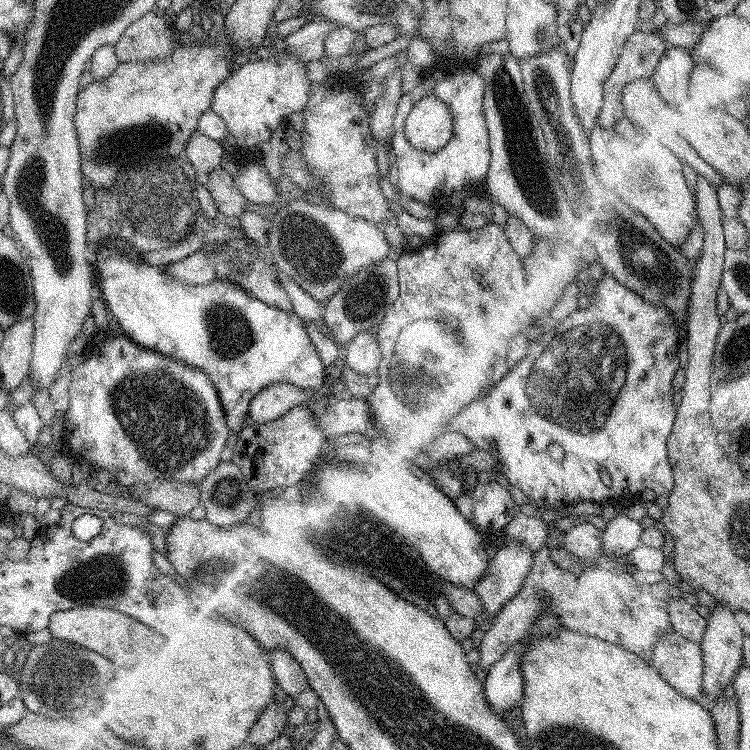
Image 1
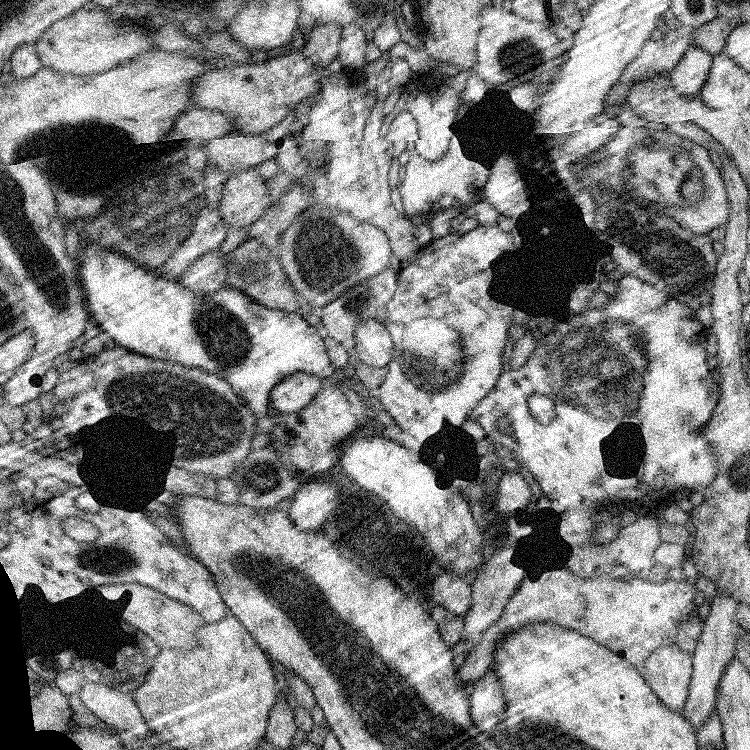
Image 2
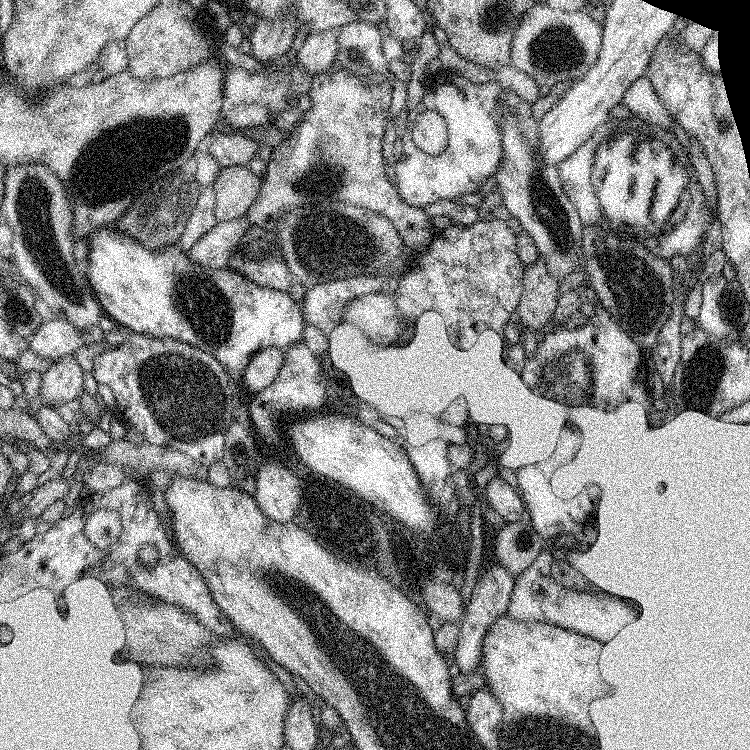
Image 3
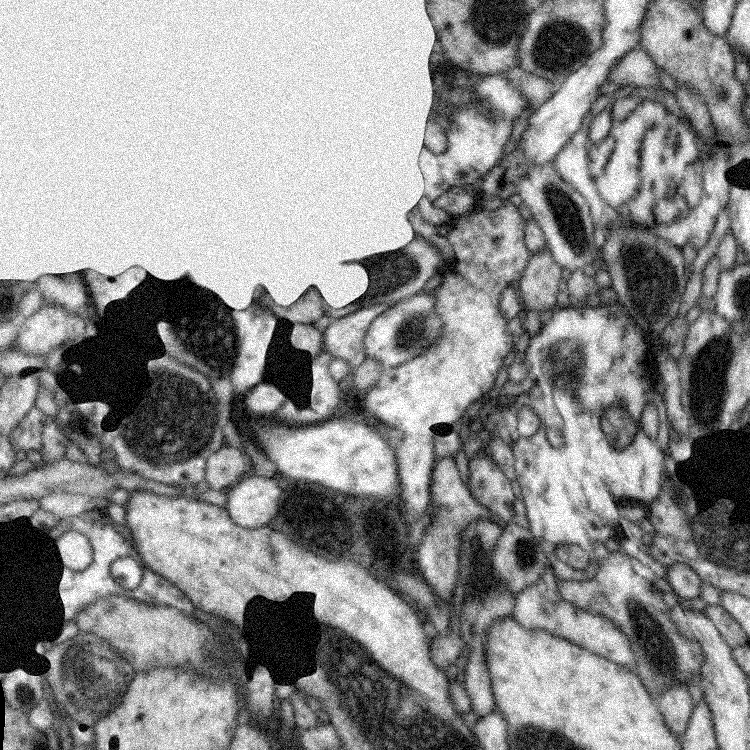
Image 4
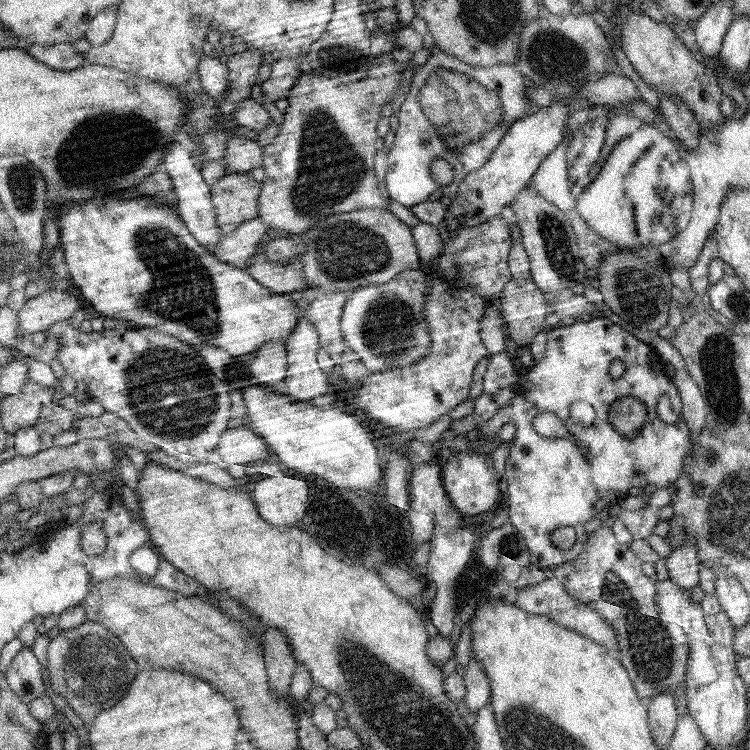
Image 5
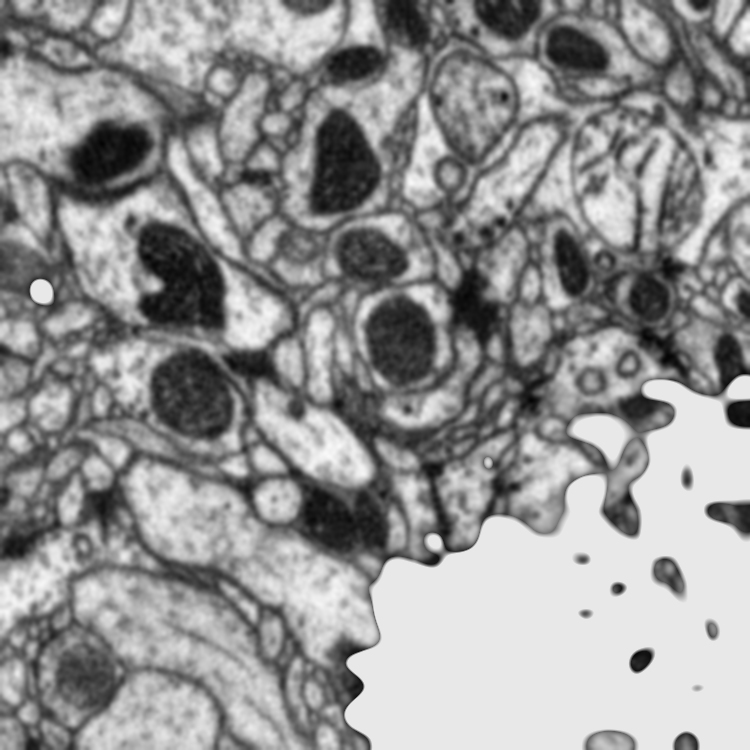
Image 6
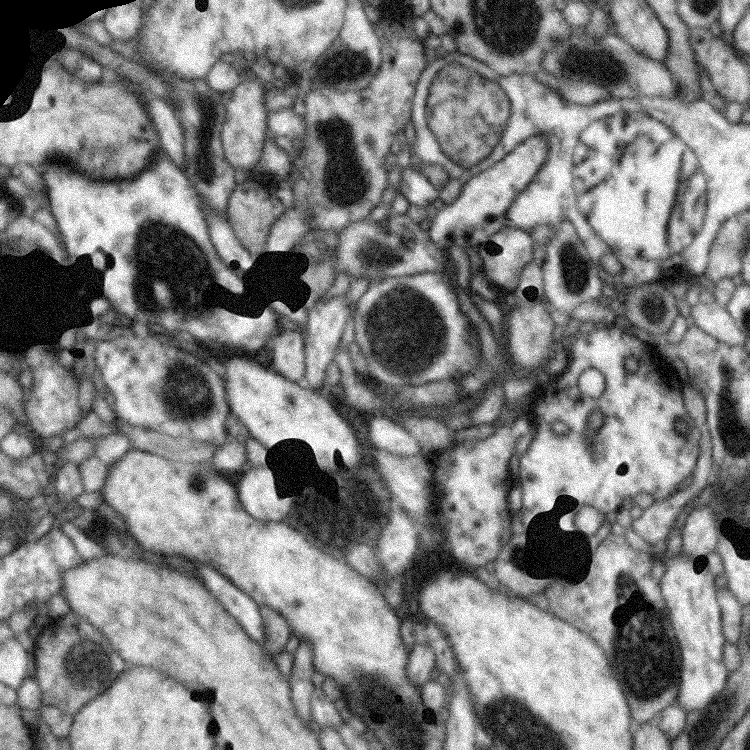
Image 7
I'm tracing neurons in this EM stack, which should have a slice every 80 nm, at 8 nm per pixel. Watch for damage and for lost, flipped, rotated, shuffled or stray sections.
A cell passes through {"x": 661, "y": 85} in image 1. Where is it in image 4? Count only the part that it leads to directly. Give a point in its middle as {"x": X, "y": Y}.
{"x": 718, "y": 7}

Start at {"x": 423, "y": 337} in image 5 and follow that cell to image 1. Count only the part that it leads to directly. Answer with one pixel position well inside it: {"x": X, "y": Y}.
{"x": 362, "y": 354}

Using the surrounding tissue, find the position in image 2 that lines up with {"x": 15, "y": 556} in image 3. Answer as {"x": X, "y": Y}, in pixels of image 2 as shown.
{"x": 3, "y": 552}

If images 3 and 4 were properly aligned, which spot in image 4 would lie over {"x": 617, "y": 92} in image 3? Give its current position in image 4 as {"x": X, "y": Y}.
{"x": 613, "y": 72}

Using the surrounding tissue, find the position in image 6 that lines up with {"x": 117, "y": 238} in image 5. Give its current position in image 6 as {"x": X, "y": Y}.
{"x": 128, "y": 246}

